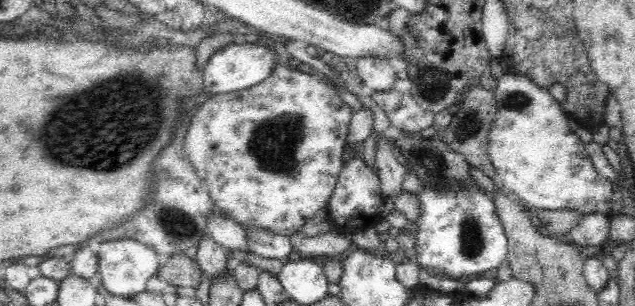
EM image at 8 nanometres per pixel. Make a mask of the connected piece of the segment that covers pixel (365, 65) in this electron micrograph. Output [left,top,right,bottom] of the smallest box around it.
[354,56,396,91]

